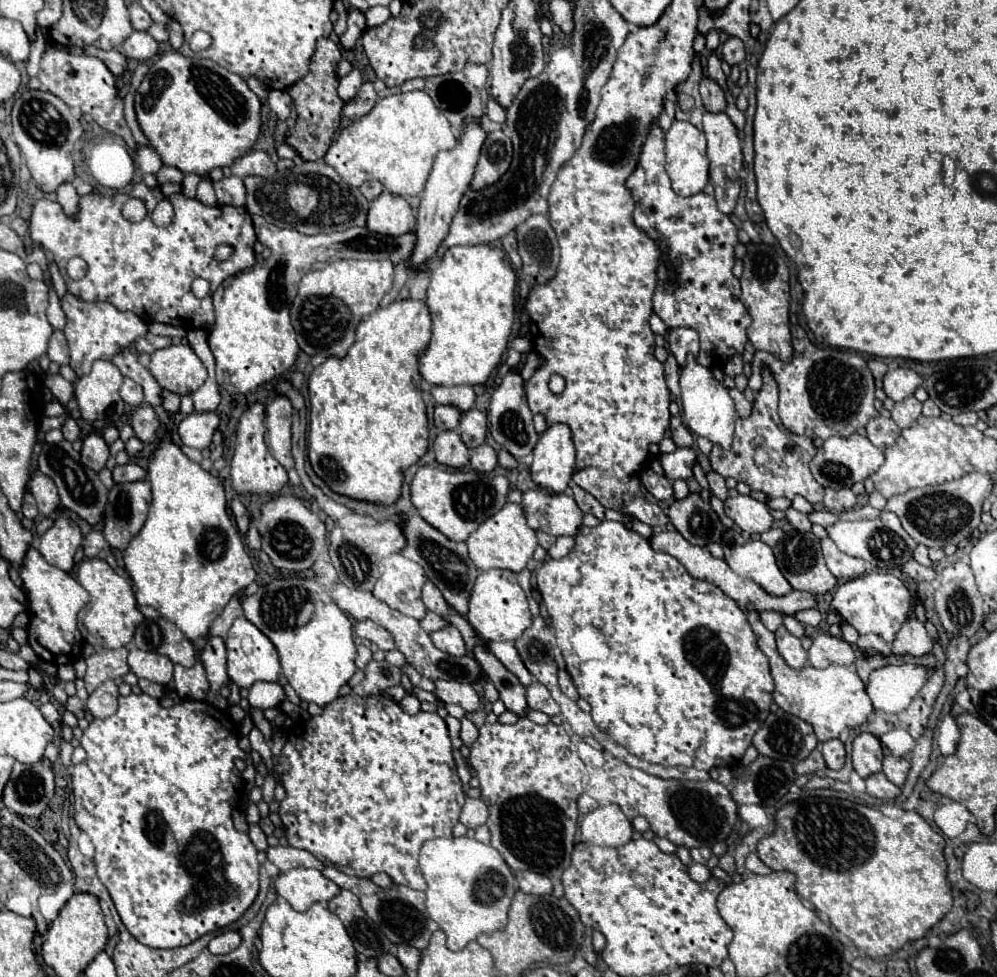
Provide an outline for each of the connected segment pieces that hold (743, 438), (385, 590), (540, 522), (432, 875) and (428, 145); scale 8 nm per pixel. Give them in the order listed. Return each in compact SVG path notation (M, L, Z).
M764 367L762 371L764 385L756 393L754 409L748 419L736 417L736 433L734 433L734 445L724 451L724 449L712 449L710 453L710 463L716 473L722 477L734 477L736 481L748 483L754 491L762 491L768 497L786 497L794 499L796 495L806 497L810 503L820 503L824 495L824 487L816 483L816 479L810 473L810 461L816 453L812 439L810 437L800 437L794 433L782 431L770 417L768 403L776 403L776 381L772 377L772 371Z
M394 553L384 561L380 573L382 575L376 581L376 587L372 593L388 607L400 613L410 615L418 621L424 619L426 607L420 599L422 587L428 579L424 575L424 569L418 563L406 559L404 555Z
M530 489L522 497L522 507L532 529L542 529L550 535L576 535L582 527L582 511L568 493L548 493Z
M470 837L432 839L420 849L420 869L428 883L428 915L446 933L450 951L464 949L482 933L504 929L516 885L510 867L492 845L484 845Z
M410 91L378 99L368 115L339 131L324 161L336 171L340 161L352 161L358 169L380 181L390 193L410 197L422 193L436 153L452 149L456 143L458 139L454 137L448 119L434 105L430 95L426 91Z

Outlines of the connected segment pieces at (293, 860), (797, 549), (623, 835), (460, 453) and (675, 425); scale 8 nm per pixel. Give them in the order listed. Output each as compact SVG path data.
M278 845L278 847L268 847L266 849L268 861L272 861L282 873L290 871L294 867L314 867L314 869L324 869L324 865L308 851L296 849L290 845Z
M796 529L788 531L774 547L774 557L778 561L778 567L786 581L798 589L798 591L808 591L812 595L822 595L828 593L836 587L836 577L828 571L822 551L820 551L820 539L814 537L812 533L800 533Z
M616 805L598 807L584 815L580 823L582 841L588 845L620 847L632 839L632 821Z
M456 431L438 433L438 437L434 441L434 453L436 453L438 463L442 463L446 467L454 467L454 469L464 467L470 459L470 451L462 443L462 439Z
M672 417L670 431L672 431L672 441L676 443L676 447L690 447L692 445L692 435L680 417Z

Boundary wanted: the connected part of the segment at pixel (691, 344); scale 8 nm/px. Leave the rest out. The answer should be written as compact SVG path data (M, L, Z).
M676 327L668 331L668 349L678 359L678 365L684 367L686 355L698 355L698 335L690 327Z

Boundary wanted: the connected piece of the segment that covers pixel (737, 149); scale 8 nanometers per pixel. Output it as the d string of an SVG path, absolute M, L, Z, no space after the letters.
M704 111L704 133L708 139L708 159L710 167L726 167L732 165L734 169L742 169L742 147L738 139L738 129L730 121L730 117L720 113Z

